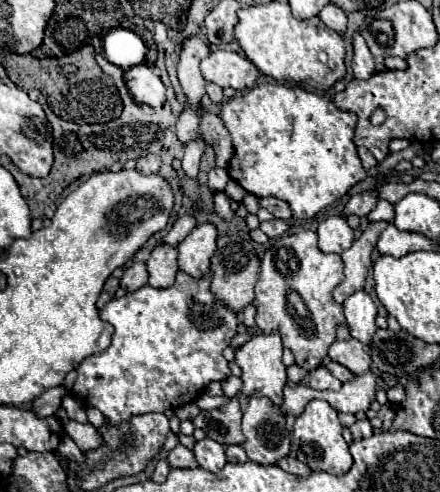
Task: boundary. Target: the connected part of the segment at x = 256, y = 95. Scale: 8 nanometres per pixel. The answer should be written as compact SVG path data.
M265 82L257 84L243 96L225 100L221 104L219 116L229 130L235 148L235 154L227 166L229 176L257 198L275 196L285 200L293 212L293 218L313 218L319 210L347 194L353 184L367 176L353 144L353 128L357 116L337 110L333 100L325 96L307 92L303 88Z

